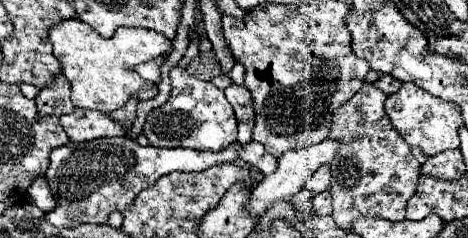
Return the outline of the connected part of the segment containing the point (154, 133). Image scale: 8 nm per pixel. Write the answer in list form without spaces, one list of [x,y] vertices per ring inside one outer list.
[[[174,67],[170,71],[170,97],[168,101],[152,109],[146,117],[144,135],[154,147],[190,147],[198,151],[222,151],[236,141],[236,117],[224,91],[210,81],[194,79],[186,69]]]

